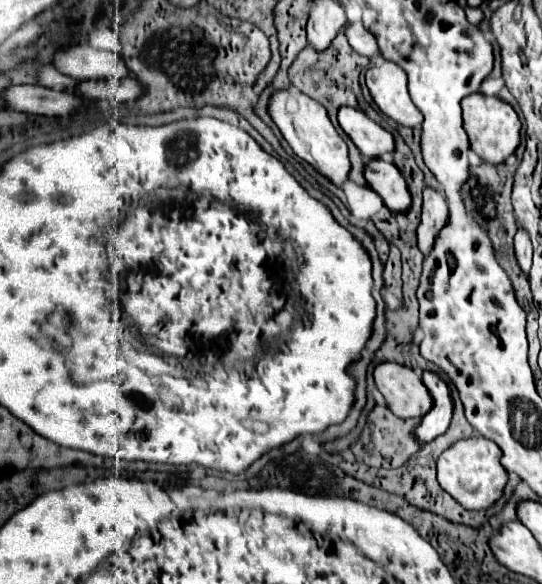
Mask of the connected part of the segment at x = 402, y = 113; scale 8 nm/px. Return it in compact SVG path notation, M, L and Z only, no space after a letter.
M384 62L382 66L370 66L366 70L366 86L380 112L402 126L418 128L422 124L422 114L410 100L406 82L404 70L394 62Z

